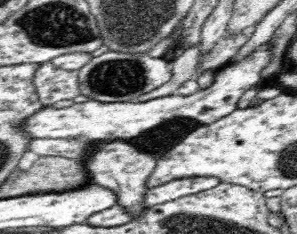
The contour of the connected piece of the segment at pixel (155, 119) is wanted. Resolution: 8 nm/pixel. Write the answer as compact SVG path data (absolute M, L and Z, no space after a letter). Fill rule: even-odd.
M269 42L261 44L255 52L251 52L247 58L239 60L239 62L232 62L225 65L223 68L216 71L215 80L206 90L199 90L197 93L190 96L165 96L162 98L155 98L147 102L98 102L97 100L89 100L83 104L73 104L69 108L52 108L44 107L41 111L33 114L23 125L24 132L32 139L83 139L90 143L95 142L115 142L115 141L131 141L131 139L141 136L141 134L148 132L151 129L165 123L166 121L175 118L193 119L201 125L213 124L217 120L224 118L237 109L237 103L241 96L249 90L252 86L267 82L261 77L261 70L265 68L271 58L271 52L268 47Z

